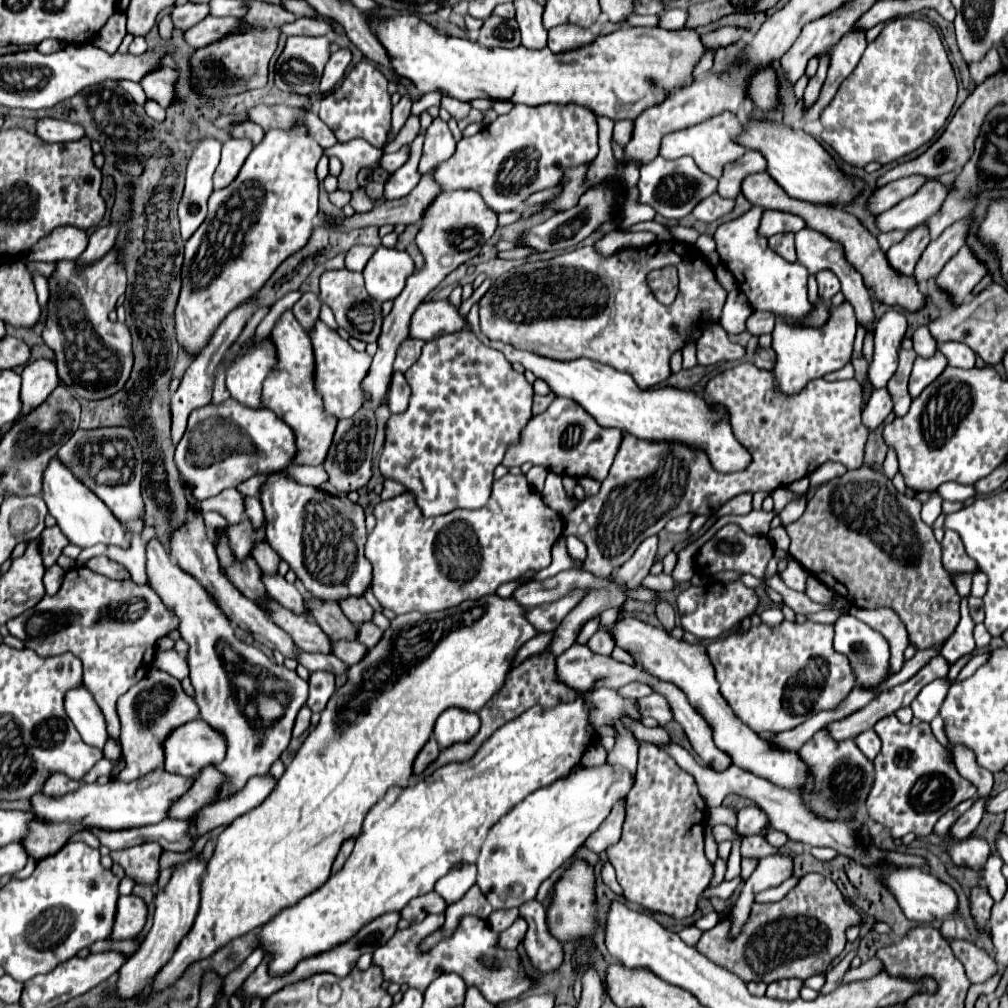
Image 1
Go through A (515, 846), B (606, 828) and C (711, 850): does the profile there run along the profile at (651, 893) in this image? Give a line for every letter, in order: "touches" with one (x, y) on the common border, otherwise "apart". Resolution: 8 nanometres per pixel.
A: touches (631, 787)
B: touches (621, 829)
C: touches (704, 848)

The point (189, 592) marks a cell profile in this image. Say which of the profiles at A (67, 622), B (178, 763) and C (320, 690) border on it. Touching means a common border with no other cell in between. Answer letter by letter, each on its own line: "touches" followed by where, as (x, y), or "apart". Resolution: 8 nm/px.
A: touches (164, 604)
B: touches (222, 733)
C: touches (308, 692)

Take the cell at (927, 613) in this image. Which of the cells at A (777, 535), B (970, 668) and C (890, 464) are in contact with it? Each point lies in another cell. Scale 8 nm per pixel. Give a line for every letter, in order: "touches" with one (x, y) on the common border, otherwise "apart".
A: touches (788, 537)
B: apart
C: touches (886, 476)

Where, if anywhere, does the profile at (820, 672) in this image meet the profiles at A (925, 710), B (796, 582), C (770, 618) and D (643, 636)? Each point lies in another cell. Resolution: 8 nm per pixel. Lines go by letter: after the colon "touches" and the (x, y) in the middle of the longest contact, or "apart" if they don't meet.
A: apart
B: apart
C: touches (772, 627)
D: touches (724, 697)

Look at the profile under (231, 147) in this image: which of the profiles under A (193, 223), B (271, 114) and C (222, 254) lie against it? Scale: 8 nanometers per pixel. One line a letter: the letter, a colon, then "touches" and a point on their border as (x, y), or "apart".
A: touches (216, 167)
B: apart
C: touches (238, 172)

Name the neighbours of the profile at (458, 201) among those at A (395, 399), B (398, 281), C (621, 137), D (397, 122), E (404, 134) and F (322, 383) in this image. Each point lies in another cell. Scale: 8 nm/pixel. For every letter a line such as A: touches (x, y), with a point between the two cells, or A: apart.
A: touches (390, 379)
B: touches (405, 284)
C: apart
D: apart
E: apart
F: touches (361, 381)

